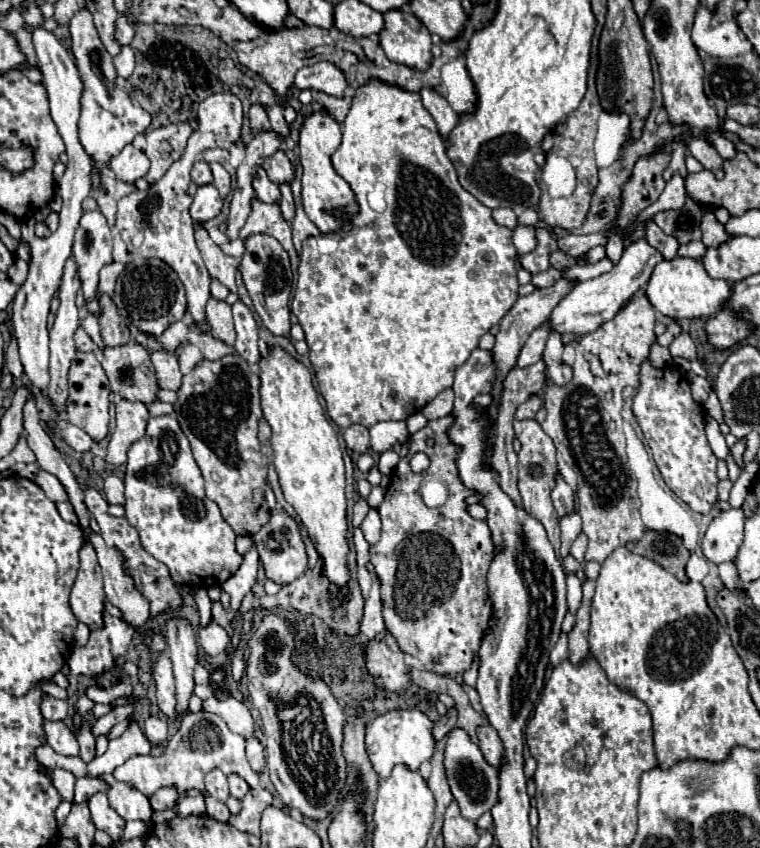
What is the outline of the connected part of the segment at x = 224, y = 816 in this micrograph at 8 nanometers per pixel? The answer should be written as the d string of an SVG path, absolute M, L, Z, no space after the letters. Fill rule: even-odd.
M204 796L204 800L206 803L206 814L210 818L214 818L214 820L218 820L218 822L228 822L230 812L228 812L228 808L226 808L224 804L216 802L216 800L210 798L210 796Z

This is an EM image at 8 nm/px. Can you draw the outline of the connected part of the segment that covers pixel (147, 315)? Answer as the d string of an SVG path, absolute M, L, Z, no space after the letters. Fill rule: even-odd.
M158 258L132 260L116 282L114 302L132 326L144 334L160 336L170 324L182 320L186 314L186 294L176 272Z

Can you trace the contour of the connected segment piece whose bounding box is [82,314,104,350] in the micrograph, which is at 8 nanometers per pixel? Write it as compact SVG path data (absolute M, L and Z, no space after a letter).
M88 314L84 320L82 320L82 328L88 332L88 336L98 344L98 350L104 350L104 344L102 344L102 338L100 338L100 330L98 330L98 320Z

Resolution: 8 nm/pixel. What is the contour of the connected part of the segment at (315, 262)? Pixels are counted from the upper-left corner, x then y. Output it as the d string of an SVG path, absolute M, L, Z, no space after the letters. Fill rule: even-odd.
M372 80L370 84L358 88L354 94L352 108L344 122L344 134L342 144L332 156L332 164L336 172L350 184L350 188L356 194L356 202L360 206L360 214L346 222L338 232L334 234L318 234L308 240L304 240L302 254L300 254L300 276L296 284L296 292L290 304L292 314L298 316L298 322L306 334L306 342L310 348L310 362L316 372L318 390L326 400L328 416L346 430L352 424L362 424L366 428L372 428L378 422L386 420L406 420L408 416L420 412L436 394L450 388L454 382L454 370L462 366L470 352L478 348L478 340L496 326L502 316L514 306L518 300L518 278L516 278L516 248L512 244L512 230L498 226L492 218L492 210L486 208L482 202L478 202L470 192L466 192L460 182L458 174L454 172L454 164L446 156L446 144L440 140L438 128L430 112L422 106L420 94L404 92L398 86L388 86L384 82ZM370 194L382 194L382 204L368 204ZM366 226L376 226L378 230L360 230Z

